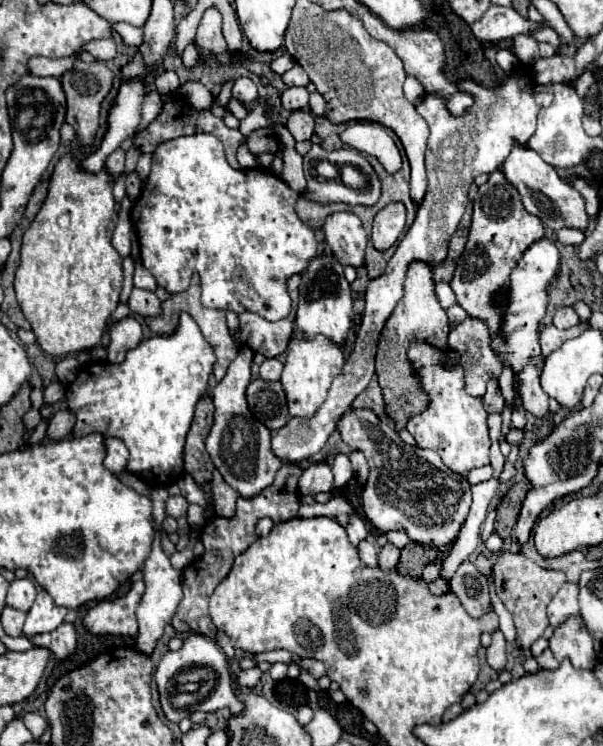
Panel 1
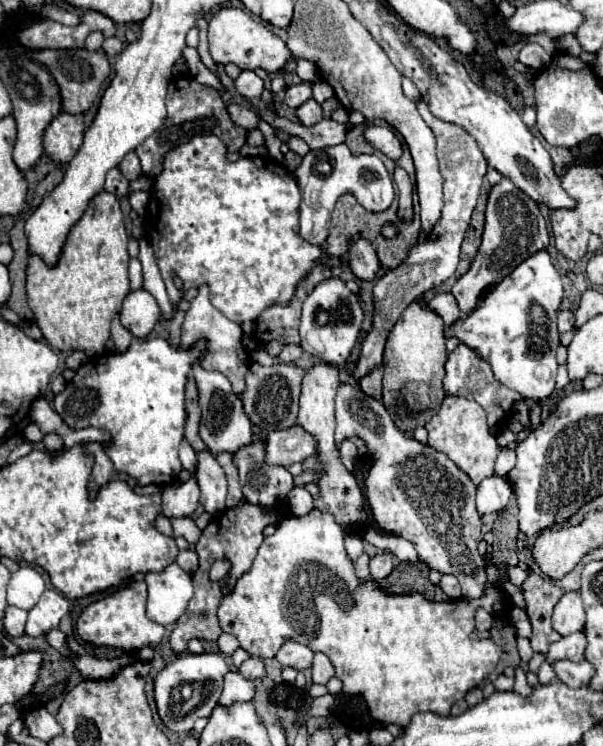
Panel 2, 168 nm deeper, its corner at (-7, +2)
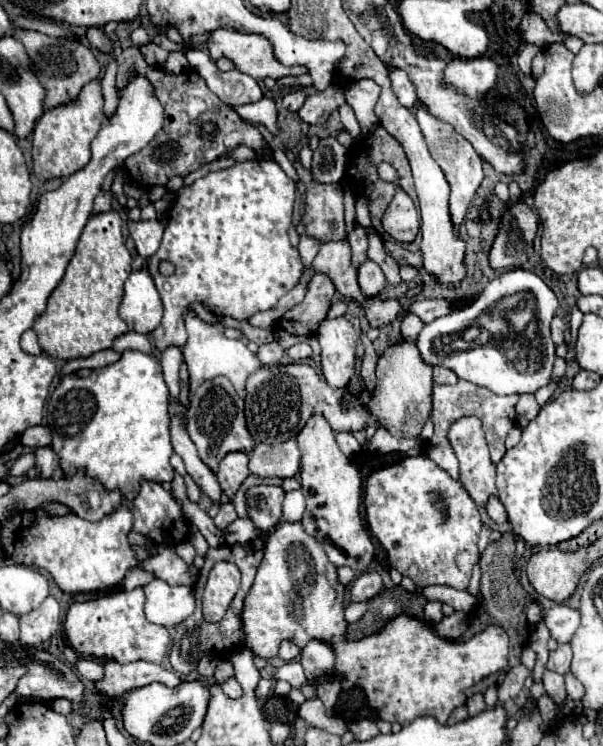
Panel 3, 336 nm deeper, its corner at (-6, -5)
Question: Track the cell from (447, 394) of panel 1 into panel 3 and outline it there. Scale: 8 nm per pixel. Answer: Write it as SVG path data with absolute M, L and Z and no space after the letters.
M469 416L469 418L457 420L449 430L449 440L451 440L455 456L459 458L459 464L461 464L463 486L467 488L467 492L475 500L475 504L485 506L491 496L497 496L497 486L495 486L495 464L489 458L489 448L487 448L485 434L483 434L479 418Z

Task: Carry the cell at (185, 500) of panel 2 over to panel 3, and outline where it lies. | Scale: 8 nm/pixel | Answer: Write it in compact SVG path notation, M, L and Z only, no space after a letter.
M185 474L185 486L187 486L187 498L191 502L199 502L201 500L201 490L199 490L197 482L189 474Z

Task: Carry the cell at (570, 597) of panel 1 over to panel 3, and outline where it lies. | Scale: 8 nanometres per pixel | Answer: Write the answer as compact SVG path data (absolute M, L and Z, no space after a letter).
M555 604L553 608L543 612L545 626L549 628L551 636L559 644L569 644L575 630L579 628L579 612L569 608L567 604Z

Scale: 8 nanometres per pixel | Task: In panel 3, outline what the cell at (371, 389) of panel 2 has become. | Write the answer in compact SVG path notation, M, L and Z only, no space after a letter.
M363 334L363 346L365 346L365 356L363 356L363 364L361 364L361 378L365 380L365 386L369 392L373 392L375 388L375 366L379 356L373 350L373 344L369 338L365 338Z

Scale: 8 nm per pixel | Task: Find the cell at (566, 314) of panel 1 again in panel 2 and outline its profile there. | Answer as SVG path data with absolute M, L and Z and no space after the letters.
M570 309L558 311L558 331L560 331L560 333L572 331L572 329L574 329L574 321L576 321L574 311L570 311Z

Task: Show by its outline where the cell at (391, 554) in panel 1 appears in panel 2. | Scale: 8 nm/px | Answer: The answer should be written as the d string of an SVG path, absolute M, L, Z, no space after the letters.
M390 553L376 555L376 557L372 557L372 561L370 561L370 577L372 577L374 581L382 581L384 577L390 575L392 569L394 569L394 561L392 561L392 555L390 555Z

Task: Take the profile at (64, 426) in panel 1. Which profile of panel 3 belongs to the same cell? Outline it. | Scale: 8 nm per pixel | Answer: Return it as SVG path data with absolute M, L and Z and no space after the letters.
M49 446L35 450L35 468L39 470L39 478L51 478L57 464L59 464L59 458Z

